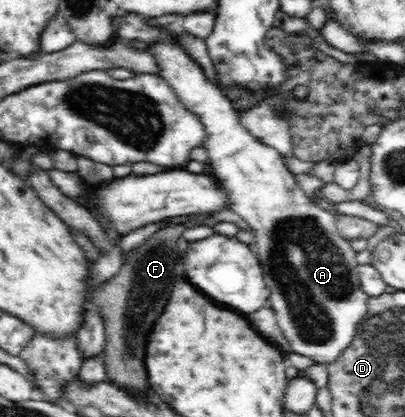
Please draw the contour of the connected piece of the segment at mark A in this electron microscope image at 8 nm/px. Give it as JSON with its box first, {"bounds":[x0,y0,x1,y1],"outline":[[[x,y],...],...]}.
{"bounds":[147,37,371,363],"outline":[[[177,37],[148,45],[147,48],[156,57],[156,63],[160,67],[157,74],[166,79],[186,109],[200,117],[208,133],[208,140],[204,140],[202,144],[208,155],[206,172],[228,192],[230,209],[239,214],[251,230],[255,230],[254,253],[261,262],[263,277],[271,292],[267,307],[275,313],[278,327],[292,347],[292,352],[309,356],[316,363],[334,362],[353,344],[356,332],[367,316],[368,300],[371,298],[359,284],[357,252],[352,249],[348,239],[338,232],[336,215],[310,200],[294,179],[294,174],[284,165],[281,154],[271,146],[262,144],[244,128],[231,101],[226,97],[226,92],[207,78],[201,65],[196,64],[179,46]]]}

